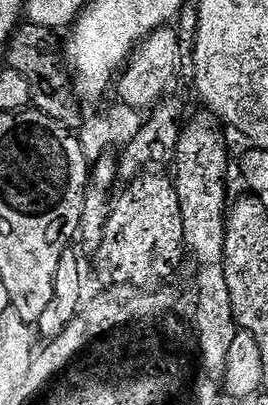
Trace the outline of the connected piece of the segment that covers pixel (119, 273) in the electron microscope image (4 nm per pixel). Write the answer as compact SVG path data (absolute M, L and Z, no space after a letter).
M143 171L125 185L122 193L117 193L110 209L110 217L102 235L102 241L92 260L102 276L111 276L114 282L146 282L153 268L174 264L184 256L184 218L181 217L180 198L177 196L175 181L162 172Z

